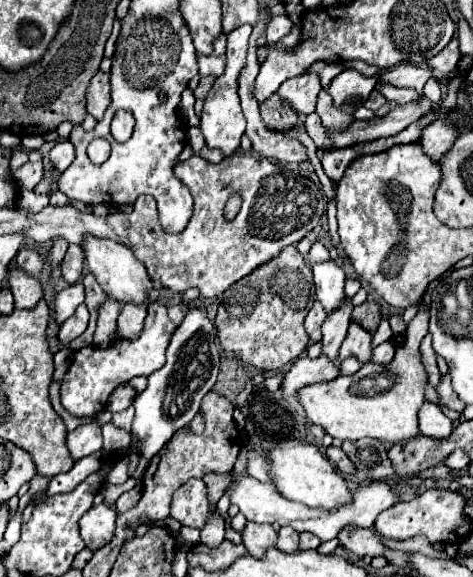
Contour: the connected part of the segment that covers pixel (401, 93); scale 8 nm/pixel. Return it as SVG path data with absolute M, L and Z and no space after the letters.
M378 82L376 84L376 90L386 98L386 100L390 100L390 102L396 102L396 104L400 104L400 106L404 106L404 104L408 104L408 102L412 102L412 98L420 98L422 94L418 94L418 92L414 92L414 90L408 90L408 88L398 88L396 86L392 86L392 84L382 84L382 82Z

